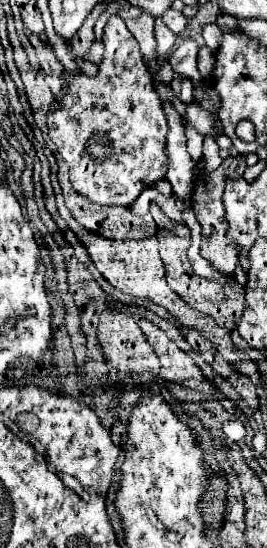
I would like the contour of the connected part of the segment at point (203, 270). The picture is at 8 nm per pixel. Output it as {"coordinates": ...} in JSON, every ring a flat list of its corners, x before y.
{"coordinates":[[200,227,200,241,192,241,192,231,191,231,191,241,190,246,187,251,187,257,190,261,190,264,192,265,192,268,194,269,194,272,200,276,207,279,210,279,211,281,216,281,216,283,220,282,225,285,228,283,228,277,223,276,218,271,216,271,211,264,204,259,200,253,200,242,201,242,201,227]]}

